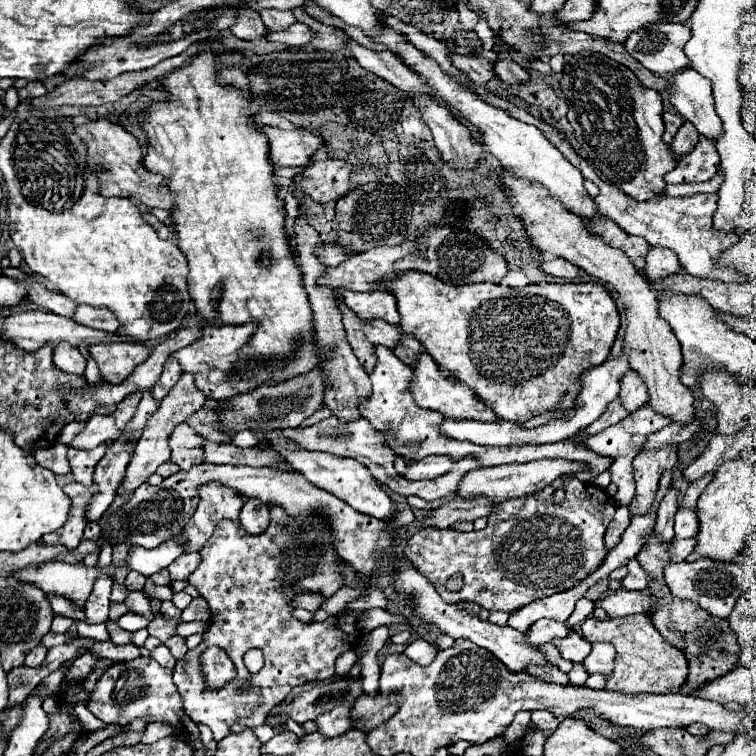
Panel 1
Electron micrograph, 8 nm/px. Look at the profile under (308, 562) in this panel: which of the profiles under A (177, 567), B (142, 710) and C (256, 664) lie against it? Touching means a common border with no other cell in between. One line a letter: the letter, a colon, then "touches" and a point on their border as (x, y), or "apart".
A: touches (197, 567)
B: touches (178, 692)
C: touches (246, 666)

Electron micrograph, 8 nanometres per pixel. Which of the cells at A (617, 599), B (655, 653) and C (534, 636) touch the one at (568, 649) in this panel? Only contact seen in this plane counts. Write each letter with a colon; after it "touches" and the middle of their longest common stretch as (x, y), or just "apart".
A: apart
B: touches (586, 639)
C: touches (563, 637)

